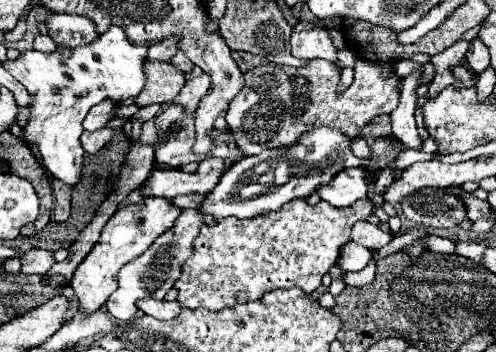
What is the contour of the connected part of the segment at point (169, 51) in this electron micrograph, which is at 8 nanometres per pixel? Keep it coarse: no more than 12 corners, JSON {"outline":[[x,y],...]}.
{"outline":[[177,36],[149,46],[147,60],[169,62],[177,52]]}

